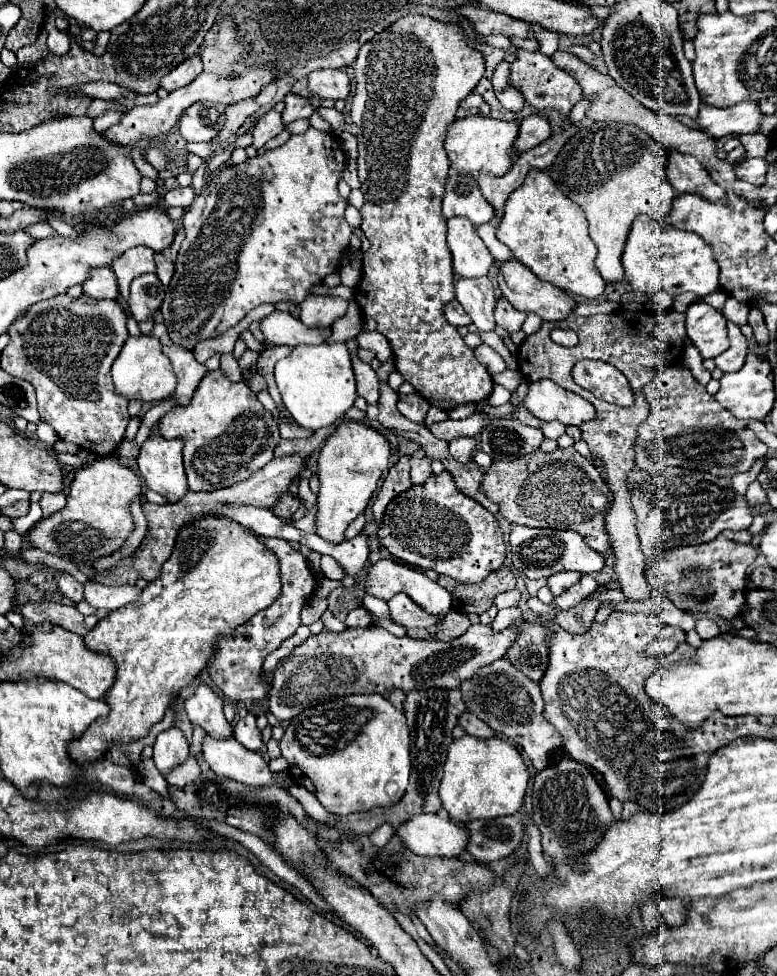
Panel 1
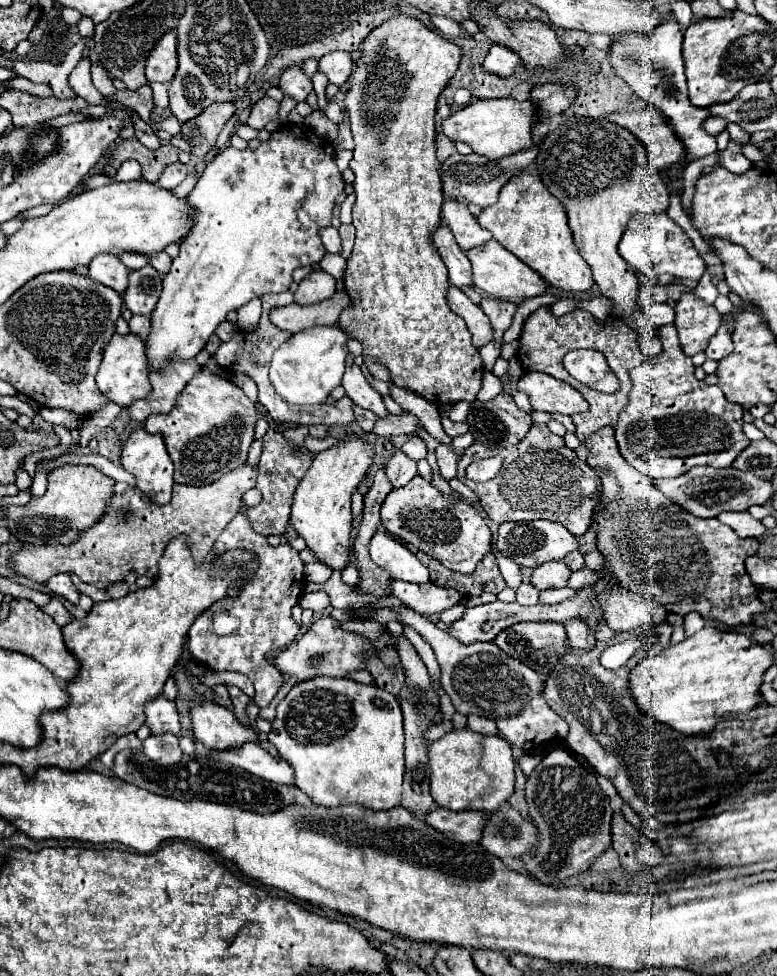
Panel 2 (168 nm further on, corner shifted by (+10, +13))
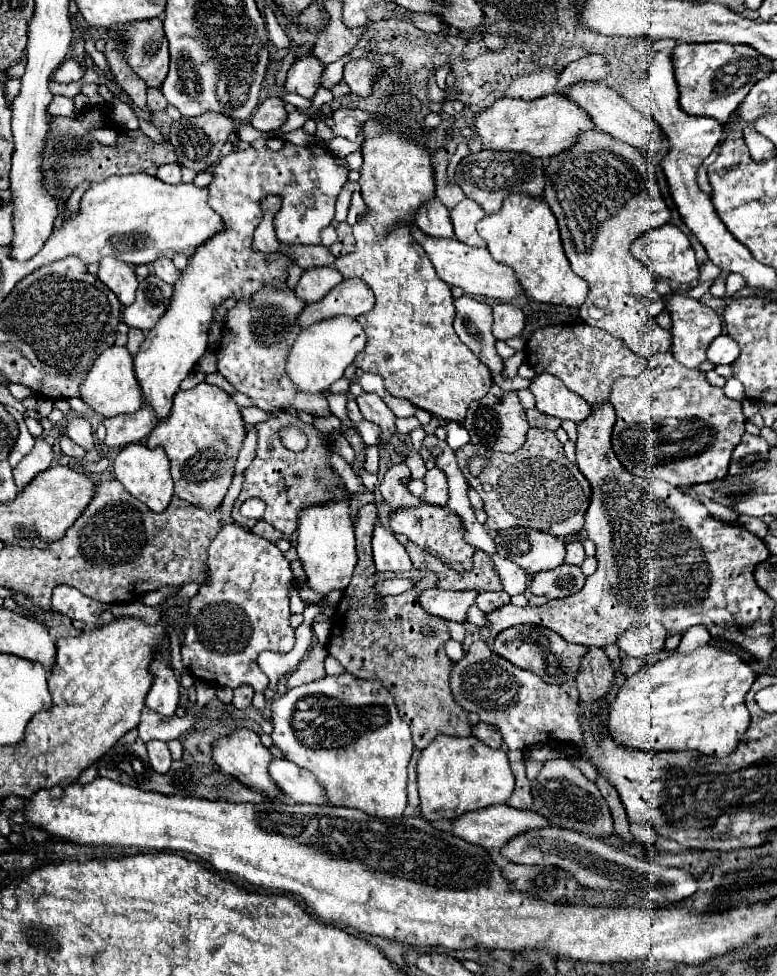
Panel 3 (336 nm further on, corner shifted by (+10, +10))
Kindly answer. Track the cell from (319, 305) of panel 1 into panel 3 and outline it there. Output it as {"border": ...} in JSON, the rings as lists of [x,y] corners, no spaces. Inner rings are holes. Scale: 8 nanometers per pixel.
{"border":[[[315,267],[315,269],[307,269],[297,287],[295,293],[301,301],[305,303],[315,303],[321,301],[333,287],[337,287],[343,281],[341,273],[337,269],[331,267]]]}

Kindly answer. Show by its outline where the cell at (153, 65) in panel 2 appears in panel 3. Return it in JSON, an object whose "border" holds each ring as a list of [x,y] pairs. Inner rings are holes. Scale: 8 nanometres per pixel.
{"border":[[[159,17],[147,21],[133,21],[121,27],[127,41],[125,55],[131,69],[147,83],[147,87],[161,87],[169,71],[169,49]]]}

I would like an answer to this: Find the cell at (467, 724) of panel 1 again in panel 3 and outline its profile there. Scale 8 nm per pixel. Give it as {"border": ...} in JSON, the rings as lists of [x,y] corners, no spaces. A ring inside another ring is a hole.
{"border":[[[477,723],[477,725],[473,727],[473,735],[475,735],[479,741],[487,743],[489,747],[493,747],[493,749],[499,749],[499,747],[503,745],[501,733],[499,733],[499,731],[497,731],[497,727],[493,727],[493,725]]]}

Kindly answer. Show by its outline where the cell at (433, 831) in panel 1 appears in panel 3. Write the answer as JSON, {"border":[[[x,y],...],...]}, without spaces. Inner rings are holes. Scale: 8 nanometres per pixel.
{"border":[[[491,805],[487,809],[479,809],[479,811],[469,811],[457,819],[451,821],[451,833],[465,839],[467,843],[473,845],[481,845],[487,851],[495,851],[501,849],[509,837],[519,835],[521,831],[529,831],[529,829],[541,829],[547,827],[549,823],[545,823],[545,819],[541,819],[541,815],[533,813],[533,811],[521,811],[521,809],[513,809],[509,805]]]}

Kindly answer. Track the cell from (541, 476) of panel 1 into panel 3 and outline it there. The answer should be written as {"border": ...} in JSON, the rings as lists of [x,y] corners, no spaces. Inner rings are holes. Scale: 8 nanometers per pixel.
{"border":[[[531,427],[527,431],[527,441],[523,443],[523,447],[519,451],[515,451],[511,455],[507,455],[507,453],[485,453],[487,467],[481,471],[479,477],[471,475],[467,463],[473,457],[483,457],[481,447],[477,447],[473,443],[467,443],[465,447],[457,449],[455,455],[457,455],[459,469],[467,477],[469,487],[473,487],[483,499],[483,505],[485,505],[483,509],[487,513],[487,523],[485,525],[489,529],[499,531],[499,529],[509,529],[509,527],[527,527],[527,529],[539,529],[539,531],[545,531],[545,533],[551,533],[551,535],[557,535],[557,537],[577,535],[583,529],[583,515],[585,515],[585,511],[589,507],[589,501],[591,501],[591,485],[585,479],[585,475],[579,471],[579,467],[565,457],[563,445],[559,443],[559,439],[555,437],[553,431]],[[483,483],[491,485],[489,493],[485,493]]]}

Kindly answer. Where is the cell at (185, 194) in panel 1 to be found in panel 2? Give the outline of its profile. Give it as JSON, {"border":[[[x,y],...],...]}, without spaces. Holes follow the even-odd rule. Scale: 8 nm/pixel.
{"border":[[[173,162],[163,170],[163,174],[159,178],[159,184],[163,188],[167,188],[167,190],[173,190],[183,182],[185,176],[187,176],[187,168],[181,162]]]}

